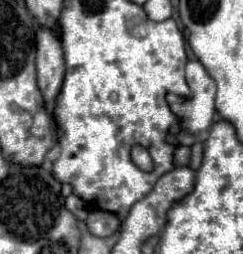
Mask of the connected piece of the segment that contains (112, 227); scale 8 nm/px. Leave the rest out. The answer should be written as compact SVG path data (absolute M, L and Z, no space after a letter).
M93 210L87 216L85 224L87 224L87 230L93 236L99 236L99 238L107 238L107 236L115 234L121 226L121 222L113 214L107 214L107 212L101 212L101 210Z

